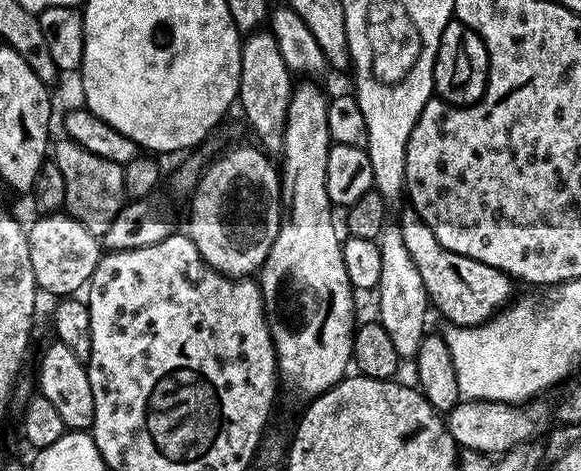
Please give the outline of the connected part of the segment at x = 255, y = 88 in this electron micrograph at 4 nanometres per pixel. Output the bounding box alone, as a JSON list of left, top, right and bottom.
[238,31,294,155]

